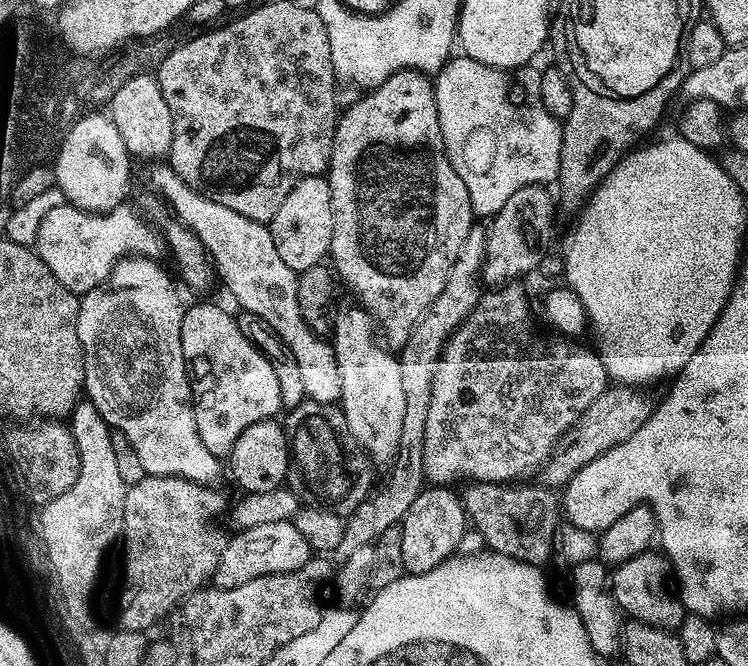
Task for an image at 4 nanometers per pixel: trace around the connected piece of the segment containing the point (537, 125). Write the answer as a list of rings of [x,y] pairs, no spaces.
[[[463,54],[453,55],[448,63],[439,72],[435,73],[434,76],[434,91],[436,94],[436,105],[438,106],[438,126],[442,130],[442,142],[446,146],[446,154],[450,158],[458,178],[462,178],[462,182],[466,182],[466,190],[472,195],[472,207],[477,217],[485,216],[485,218],[491,218],[495,216],[496,211],[504,204],[504,196],[514,194],[514,190],[522,190],[522,186],[527,184],[549,182],[548,180],[555,181],[560,174],[560,151],[564,141],[561,121],[555,120],[539,102],[529,103],[522,108],[514,107],[508,97],[510,80],[509,77],[506,78],[504,76],[507,75],[501,69],[494,66],[486,66],[482,62],[478,62],[474,58]]]

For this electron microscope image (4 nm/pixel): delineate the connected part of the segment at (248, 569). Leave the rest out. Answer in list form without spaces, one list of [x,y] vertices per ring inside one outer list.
[[[291,520],[245,528],[237,531],[236,534],[237,536],[233,540],[231,537],[225,543],[222,558],[218,558],[216,572],[212,575],[211,583],[217,588],[233,588],[234,586],[242,586],[242,582],[254,582],[254,578],[293,572],[306,566],[306,562],[312,559],[314,555],[311,546],[306,542],[306,538],[302,538],[302,534],[298,534],[298,530],[293,526]]]

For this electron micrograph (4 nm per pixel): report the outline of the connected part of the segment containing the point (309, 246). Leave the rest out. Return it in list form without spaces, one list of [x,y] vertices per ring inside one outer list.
[[[324,176],[302,178],[302,182],[298,182],[290,194],[286,194],[268,229],[274,238],[278,255],[282,262],[286,262],[286,266],[290,266],[290,270],[299,274],[321,263],[331,253],[334,234],[334,210],[327,179]]]

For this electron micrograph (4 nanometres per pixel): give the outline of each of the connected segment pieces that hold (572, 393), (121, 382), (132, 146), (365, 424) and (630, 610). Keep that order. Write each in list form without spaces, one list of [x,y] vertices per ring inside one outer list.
[[[507,282],[485,291],[481,295],[479,302],[473,310],[461,322],[459,328],[444,343],[444,348],[440,352],[440,358],[436,363],[432,376],[432,397],[430,398],[429,410],[426,415],[426,428],[424,440],[424,475],[433,485],[436,486],[456,486],[459,480],[463,482],[475,482],[478,484],[502,484],[515,481],[523,472],[528,472],[531,468],[537,468],[547,461],[552,447],[556,444],[560,436],[576,423],[577,418],[585,412],[609,387],[608,371],[600,360],[599,351],[583,348],[580,344],[575,344],[575,339],[560,338],[560,341],[547,340],[544,336],[536,333],[536,324],[532,321],[532,304],[528,301],[528,296],[524,293],[524,288],[520,282]]]
[[[131,254],[112,267],[112,273],[99,288],[80,296],[78,338],[84,348],[84,387],[87,399],[102,414],[109,428],[126,434],[130,446],[138,450],[149,476],[181,476],[196,484],[208,484],[222,472],[217,456],[210,454],[198,438],[192,409],[192,382],[182,350],[182,318],[186,300],[176,289],[177,281],[164,273],[155,259]]]
[[[155,75],[132,76],[130,82],[126,82],[122,90],[118,90],[118,94],[114,94],[110,108],[110,118],[114,126],[118,126],[118,134],[122,134],[122,142],[129,157],[141,156],[144,160],[167,157],[172,145],[172,111],[170,106],[166,106],[166,98]]]
[[[351,307],[345,312],[336,312],[330,328],[330,343],[342,378],[339,403],[344,409],[350,434],[354,434],[356,441],[364,447],[368,459],[373,465],[388,466],[399,452],[402,418],[406,415],[400,361],[387,347],[382,346],[372,318],[362,308]]]
[[[649,550],[638,554],[638,558],[630,558],[630,562],[615,565],[610,576],[610,587],[625,617],[669,630],[679,629],[685,618],[684,603],[680,601],[680,593],[670,579],[669,561],[659,551]]]

